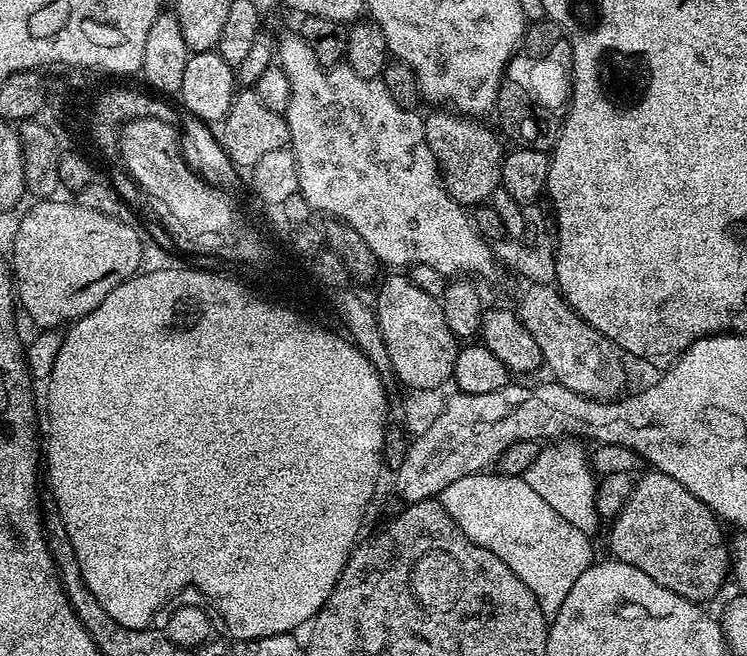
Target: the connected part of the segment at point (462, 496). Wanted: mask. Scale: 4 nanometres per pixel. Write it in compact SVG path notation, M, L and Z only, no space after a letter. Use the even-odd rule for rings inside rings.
M501 472L490 473L466 475L457 482L452 482L440 492L438 497L440 504L450 514L464 536L470 538L480 548L497 554L498 558L506 562L522 582L526 582L527 588L538 602L539 609L542 610L544 619L551 622L562 608L571 587L578 582L579 575L584 574L594 562L591 537L571 525L562 514L543 501L539 493L531 489L523 475L508 476Z

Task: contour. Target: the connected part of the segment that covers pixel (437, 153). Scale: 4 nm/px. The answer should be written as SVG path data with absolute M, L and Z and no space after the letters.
M432 110L429 116L423 117L423 121L426 142L436 159L444 189L459 204L483 205L501 187L500 165L506 155L505 149L500 149L501 137L496 137L479 119L455 110Z

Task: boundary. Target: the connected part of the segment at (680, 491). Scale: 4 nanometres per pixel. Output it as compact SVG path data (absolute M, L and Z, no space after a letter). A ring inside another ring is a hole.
M648 470L641 480L635 481L632 497L626 502L626 506L611 521L612 524L612 552L617 560L626 562L642 574L650 574L658 586L666 586L674 594L678 594L687 600L705 602L711 596L720 592L724 579L730 576L730 544L724 541L724 532L721 521L715 512L711 512L702 501L694 498L682 482L670 478L666 474L655 470Z

